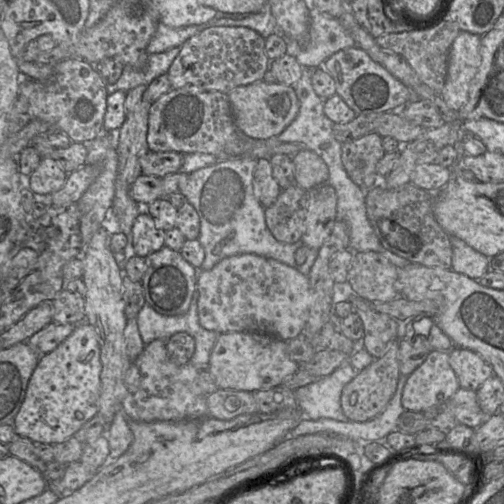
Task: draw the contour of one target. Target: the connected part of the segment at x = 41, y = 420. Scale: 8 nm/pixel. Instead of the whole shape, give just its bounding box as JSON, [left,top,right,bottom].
[13,322,101,445]

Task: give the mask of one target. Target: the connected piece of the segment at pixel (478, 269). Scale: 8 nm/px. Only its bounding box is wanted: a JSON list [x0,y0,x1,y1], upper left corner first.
[450,236,490,280]

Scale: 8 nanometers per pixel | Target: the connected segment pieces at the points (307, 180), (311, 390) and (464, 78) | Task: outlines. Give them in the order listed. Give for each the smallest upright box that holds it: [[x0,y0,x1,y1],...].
[[292,149,329,190],[294,363,358,421],[441,31,481,111]]

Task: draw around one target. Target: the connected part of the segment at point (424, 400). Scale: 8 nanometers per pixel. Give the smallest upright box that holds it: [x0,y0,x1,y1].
[401,351,460,412]

